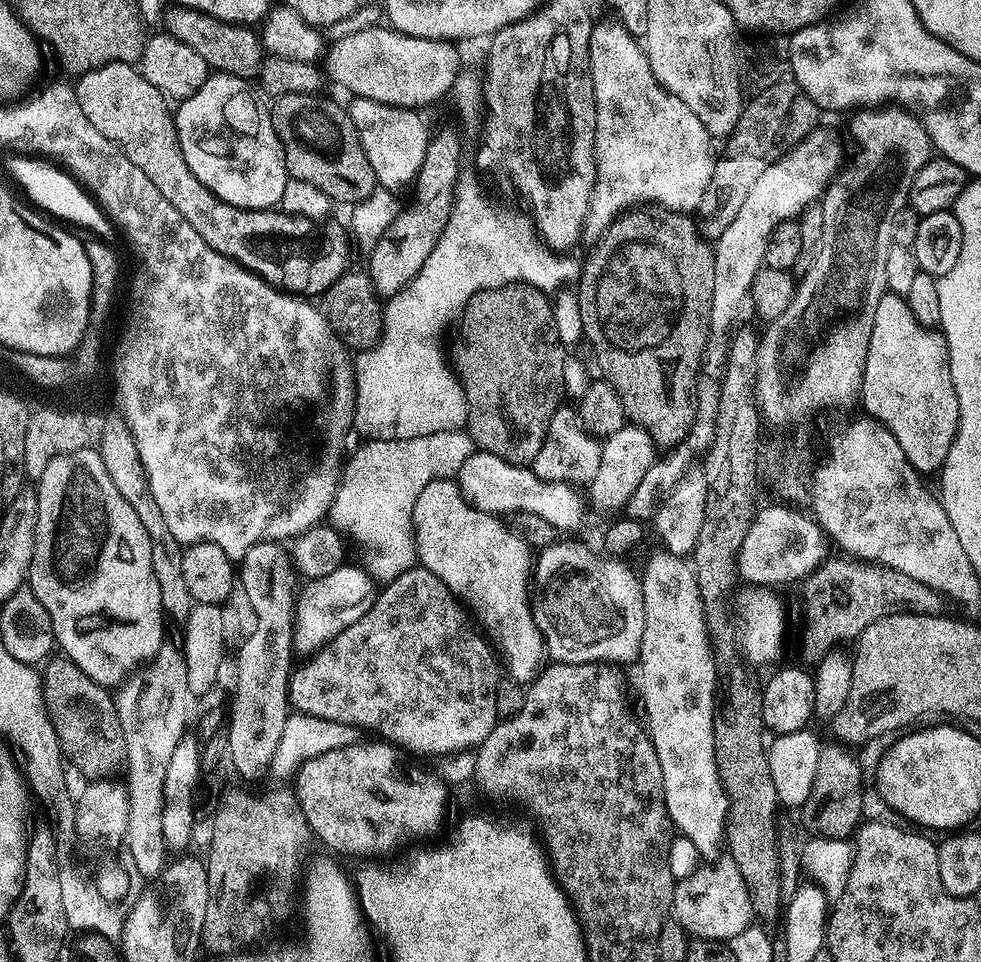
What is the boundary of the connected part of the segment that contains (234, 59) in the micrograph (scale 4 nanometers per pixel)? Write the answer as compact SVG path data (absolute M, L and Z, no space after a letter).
M169 7L162 21L163 27L172 35L177 36L190 50L195 50L206 58L209 69L225 72L249 82L255 81L260 75L260 66L266 59L261 37L256 36L251 27L239 24L228 24L224 20L214 18L205 12L193 8Z

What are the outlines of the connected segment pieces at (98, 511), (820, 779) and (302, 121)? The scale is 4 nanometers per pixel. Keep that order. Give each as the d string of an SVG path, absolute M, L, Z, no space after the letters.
M85 446L74 452L68 452L64 456L56 456L42 470L42 478L35 481L36 493L36 525L34 526L34 554L28 567L27 587L31 588L34 598L42 602L46 608L46 614L50 616L52 623L52 635L59 651L77 664L78 669L88 675L94 682L101 684L109 690L123 685L141 666L155 660L161 648L165 647L164 624L166 617L162 606L162 590L158 590L158 578L154 578L154 562L152 561L152 539L146 534L146 526L134 514L134 506L118 494L118 486L110 482L110 474L106 474L106 466L102 462L99 451Z
M825 743L818 754L818 770L814 773L814 786L806 798L802 815L809 833L847 840L862 823L864 812L864 772L843 743Z
M282 94L271 101L272 125L278 134L278 142L284 151L288 175L293 180L310 182L318 186L337 205L353 206L371 196L378 187L374 169L366 159L366 150L354 130L354 122L342 103L323 100L323 95Z

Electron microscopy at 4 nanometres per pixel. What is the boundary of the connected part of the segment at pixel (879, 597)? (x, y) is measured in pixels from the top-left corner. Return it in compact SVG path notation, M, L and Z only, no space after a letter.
M855 558L825 559L799 585L804 599L804 637L800 648L804 656L819 662L839 646L843 640L855 641L870 622L899 612L917 612L934 616L945 611L945 597L922 582L880 564L869 564Z

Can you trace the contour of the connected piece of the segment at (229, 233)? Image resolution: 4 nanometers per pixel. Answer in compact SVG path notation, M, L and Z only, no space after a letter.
M122 62L107 64L79 76L74 87L78 106L82 106L82 114L86 114L86 119L94 125L98 134L106 134L106 138L114 141L124 151L126 158L130 158L130 162L134 162L134 166L138 166L138 170L142 170L142 174L146 174L146 178L154 182L154 187L160 191L162 198L166 198L166 202L170 202L170 206L174 206L174 210L178 210L178 214L182 214L182 218L186 218L186 222L190 222L190 226L198 230L202 242L206 242L210 250L235 260L243 268L261 276L267 284L300 298L316 298L327 292L329 286L349 267L347 246L340 244L339 238L328 232L322 233L317 240L312 240L314 226L311 221L301 216L287 216L279 210L230 206L198 182L186 166L169 101L154 86L150 86L150 82L146 82L139 67Z

